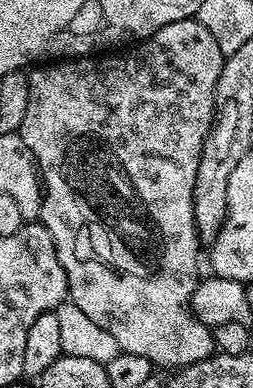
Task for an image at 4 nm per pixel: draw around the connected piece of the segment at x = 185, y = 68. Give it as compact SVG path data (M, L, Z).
M185 17L177 23L169 23L161 27L151 37L124 48L122 51L111 51L106 55L88 55L74 59L59 59L54 63L43 63L30 70L27 82L29 83L29 107L25 110L25 123L21 123L18 134L25 139L25 147L35 157L35 164L39 166L39 176L45 190L43 206L39 212L42 224L48 229L58 230L59 220L66 213L75 213L83 217L86 213L96 213L107 225L112 225L117 232L112 237L102 237L99 233L91 233L87 237L87 249L91 253L60 252L61 267L65 267L67 276L67 292L70 304L81 307L97 327L109 331L113 339L117 339L117 347L129 355L141 355L149 359L152 366L170 371L178 371L187 365L201 363L201 359L212 356L216 352L215 335L212 326L195 316L189 302L201 280L199 274L199 248L201 242L199 232L195 226L193 203L195 202L195 184L197 171L201 163L201 155L205 147L205 139L211 133L211 123L215 120L215 89L219 86L221 67L225 54L209 35L209 27L205 27L195 17Z

